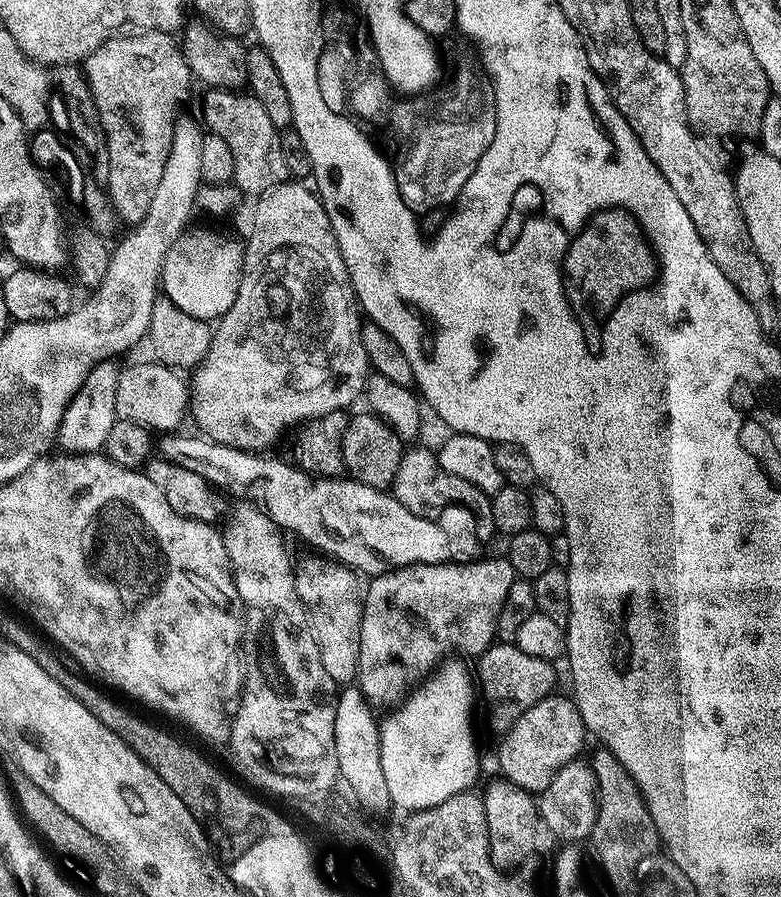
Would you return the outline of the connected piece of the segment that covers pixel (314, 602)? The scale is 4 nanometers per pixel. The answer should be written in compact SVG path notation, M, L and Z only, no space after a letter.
M310 554L304 561L297 563L294 568L296 590L304 610L308 614L308 626L316 639L318 650L322 654L322 664L326 674L334 678L337 686L348 686L356 679L358 670L358 646L360 645L360 627L362 626L362 584L359 584L357 573L347 565L320 554Z

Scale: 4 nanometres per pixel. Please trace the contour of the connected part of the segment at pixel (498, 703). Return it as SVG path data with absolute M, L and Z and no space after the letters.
M493 642L485 652L479 653L480 676L478 672L478 692L482 704L488 707L488 724L497 734L503 734L538 702L553 695L556 684L557 665L551 660L536 658L526 654L515 642Z

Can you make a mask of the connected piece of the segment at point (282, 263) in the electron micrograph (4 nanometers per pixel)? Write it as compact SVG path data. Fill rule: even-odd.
M285 182L279 184L277 188L271 188L268 192L265 192L263 196L259 197L255 201L256 209L252 212L252 233L248 236L248 244L243 245L242 248L242 271L240 274L240 285L238 286L238 298L234 298L234 306L230 306L230 310L226 315L221 316L219 320L215 321L212 328L212 341L210 342L208 349L206 350L204 357L201 358L199 364L196 365L194 371L191 373L192 384L190 380L190 420L193 420L197 424L199 431L203 433L207 439L218 442L219 444L225 444L226 446L234 446L235 448L241 448L247 452L259 453L261 450L268 450L268 447L283 434L287 428L292 428L295 424L297 426L303 425L305 422L316 420L319 416L330 414L331 411L338 411L340 409L347 409L347 404L352 404L356 400L356 395L363 393L366 388L366 377L363 376L362 370L370 370L369 368L362 368L362 342L360 341L360 325L362 323L361 313L358 311L358 306L348 306L344 308L344 300L338 300L338 306L334 304L334 308L338 308L338 314L336 310L326 310L328 316L324 318L324 340L326 340L326 346L328 346L328 352L332 354L332 358L314 358L312 360L312 350L314 350L314 340L318 342L320 338L320 316L316 310L312 310L312 318L306 318L306 322L300 322L300 244L302 246L310 246L312 250L318 250L322 256L326 256L326 264L332 268L336 268L336 278L340 282L348 282L348 271L346 266L342 262L342 254L338 250L338 242L334 238L332 233L332 227L330 227L330 218L326 214L326 210L320 204L319 196L315 195L311 187L303 188L303 183L300 182Z

